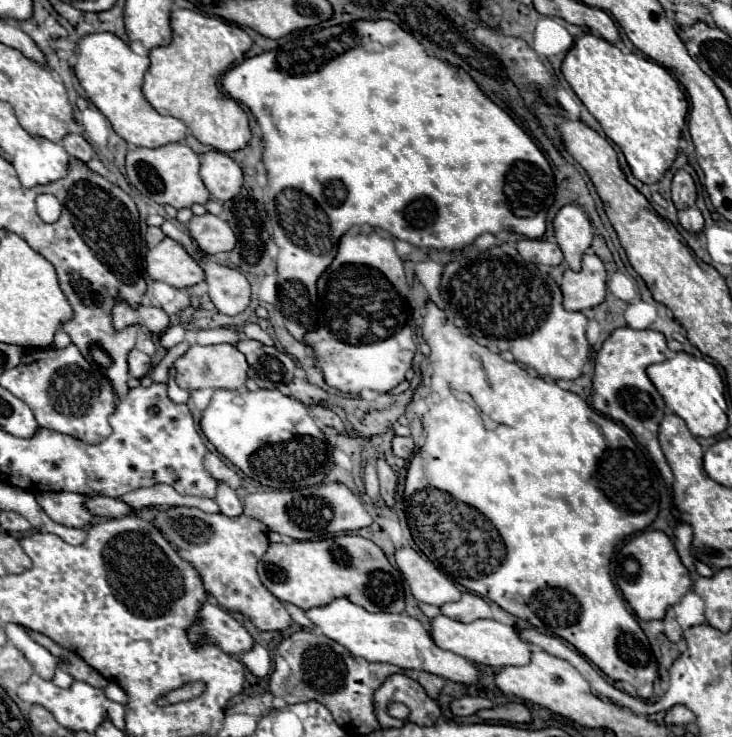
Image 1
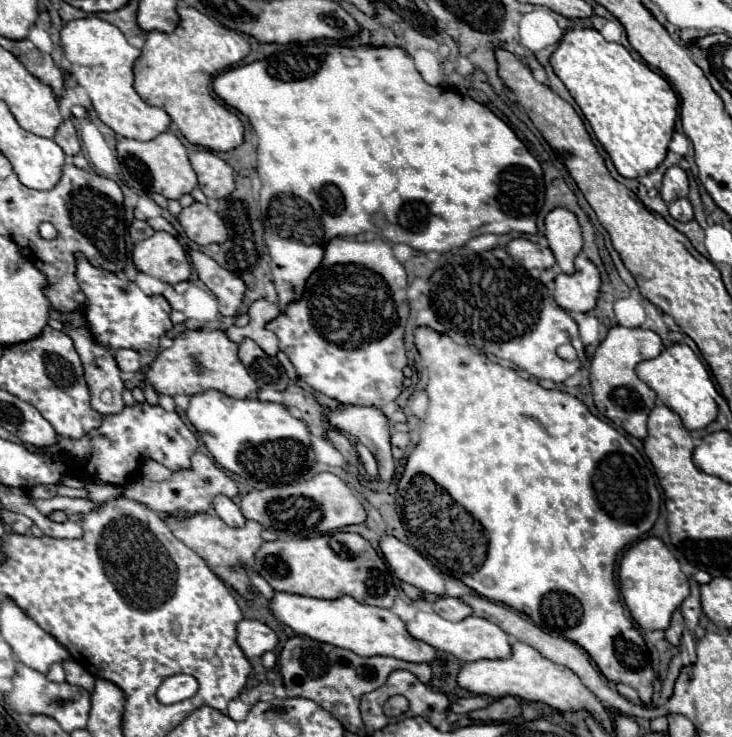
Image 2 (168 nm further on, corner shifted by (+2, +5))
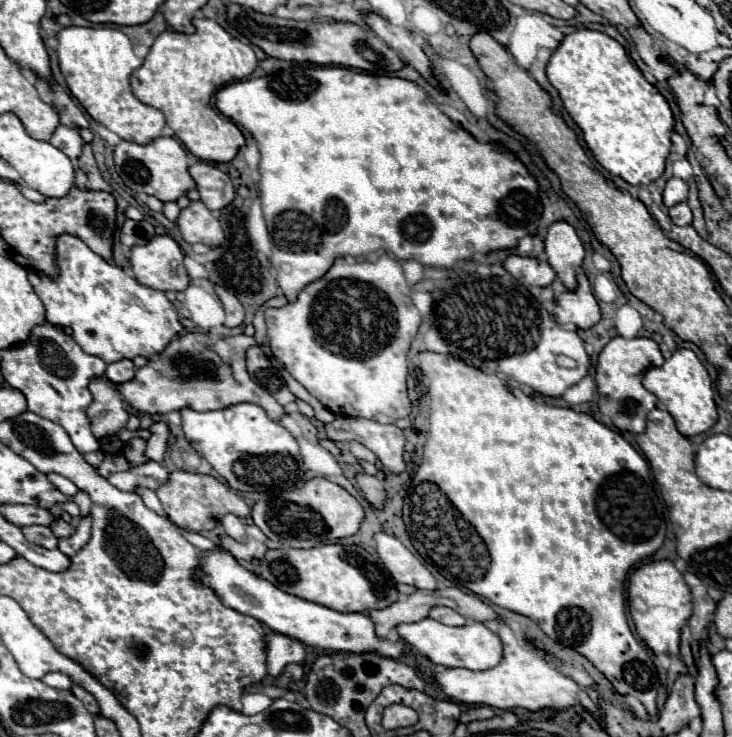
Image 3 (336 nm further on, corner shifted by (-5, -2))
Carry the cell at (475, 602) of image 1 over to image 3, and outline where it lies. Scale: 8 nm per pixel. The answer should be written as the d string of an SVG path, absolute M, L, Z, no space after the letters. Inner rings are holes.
M434 607L428 617L444 623L444 625L466 625L466 617L462 617L458 611L450 609L450 607Z

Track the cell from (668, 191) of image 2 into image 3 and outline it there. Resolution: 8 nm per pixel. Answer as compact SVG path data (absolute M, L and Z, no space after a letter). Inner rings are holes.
M680 177L668 179L662 197L664 197L666 207L674 207L674 205L678 205L682 201L688 201L688 183L684 179L680 179Z

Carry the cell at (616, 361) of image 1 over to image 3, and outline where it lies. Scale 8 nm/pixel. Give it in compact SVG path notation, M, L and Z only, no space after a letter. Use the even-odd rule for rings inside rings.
M614 337L608 341L608 345L602 349L596 365L596 385L598 385L598 407L600 411L610 417L612 425L620 431L630 433L642 433L646 429L646 415L656 407L656 397L644 389L642 377L644 371L650 367L658 367L664 363L664 357L660 353L660 347L656 341L646 337Z

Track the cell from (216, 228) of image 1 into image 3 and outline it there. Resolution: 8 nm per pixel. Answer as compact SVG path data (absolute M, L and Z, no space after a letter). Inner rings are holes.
M192 201L190 207L182 209L178 217L178 227L186 243L202 243L202 245L222 245L226 241L220 221L210 213L210 209L202 201Z

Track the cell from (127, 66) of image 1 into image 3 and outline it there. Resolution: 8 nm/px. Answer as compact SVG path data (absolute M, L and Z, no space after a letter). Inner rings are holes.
M64 27L58 35L60 71L70 93L80 101L92 119L120 135L124 141L138 145L152 143L162 135L166 119L158 109L140 103L130 89L130 75L142 65L134 55L132 41L114 27Z

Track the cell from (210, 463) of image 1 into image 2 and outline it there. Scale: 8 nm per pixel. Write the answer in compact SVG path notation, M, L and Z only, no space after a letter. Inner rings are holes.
M195 452L191 456L191 468L173 472L169 480L153 482L147 478L137 478L137 480L131 480L129 484L123 486L123 496L145 504L159 514L169 514L169 516L175 516L175 512L181 512L185 516L195 516L195 514L207 512L217 494L223 494L227 498L235 498L237 484L225 474L223 468L219 468L209 456L205 456L201 452Z

